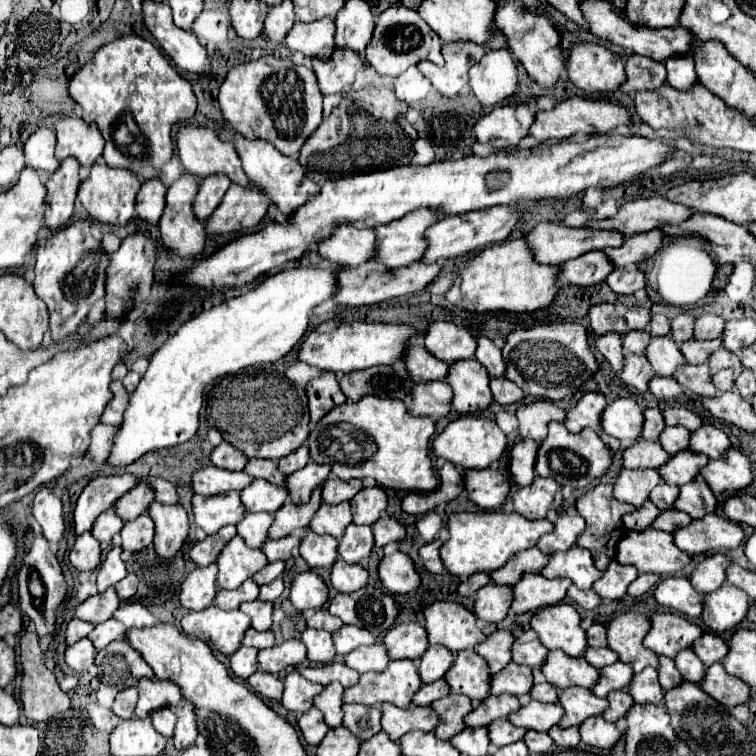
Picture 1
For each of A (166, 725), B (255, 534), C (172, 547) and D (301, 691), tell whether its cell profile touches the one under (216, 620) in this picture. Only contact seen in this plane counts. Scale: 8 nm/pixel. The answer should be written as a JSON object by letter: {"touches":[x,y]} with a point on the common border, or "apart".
{"A":"apart","B":"apart","C":"apart","D":"apart"}

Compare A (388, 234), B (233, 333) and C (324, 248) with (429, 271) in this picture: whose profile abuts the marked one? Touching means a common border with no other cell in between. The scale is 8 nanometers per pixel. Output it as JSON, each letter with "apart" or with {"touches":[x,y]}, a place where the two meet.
{"A":{"touches":[396,267]},"B":{"touches":[338,282]},"C":{"touches":[358,265]}}

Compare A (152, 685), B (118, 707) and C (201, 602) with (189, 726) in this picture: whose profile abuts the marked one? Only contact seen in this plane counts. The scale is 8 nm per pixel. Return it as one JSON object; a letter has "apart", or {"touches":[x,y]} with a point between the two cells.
{"A":{"touches":[175,703]},"B":"apart","C":"apart"}

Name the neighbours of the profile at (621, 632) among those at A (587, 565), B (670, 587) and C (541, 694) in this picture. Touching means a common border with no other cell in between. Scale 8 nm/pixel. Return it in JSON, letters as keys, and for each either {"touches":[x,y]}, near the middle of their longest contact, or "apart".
{"A":"apart","B":"apart","C":"apart"}

